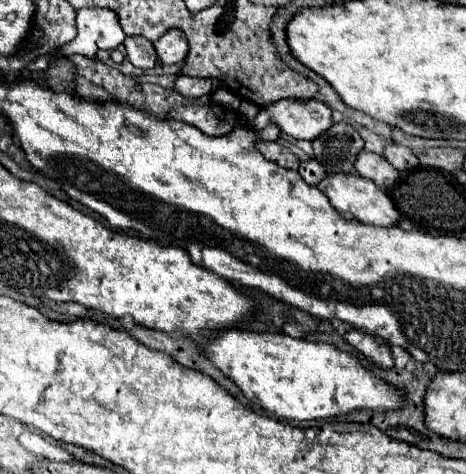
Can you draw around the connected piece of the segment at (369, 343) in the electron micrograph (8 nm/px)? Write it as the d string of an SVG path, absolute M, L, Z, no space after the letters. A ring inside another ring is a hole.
M356 329L344 333L344 341L348 345L352 345L356 351L360 351L368 361L378 365L380 369L392 369L394 361L390 357L390 349L384 341L376 341L374 337L370 337L366 333L360 333Z

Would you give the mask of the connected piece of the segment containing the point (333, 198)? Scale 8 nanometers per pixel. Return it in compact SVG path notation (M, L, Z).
M330 173L326 175L320 183L318 183L318 189L330 199L330 203L342 211L342 213L350 213L352 217L356 217L358 221L362 223L368 223L368 225L378 225L378 227L390 227L398 221L398 211L394 209L390 197L380 191L370 179L364 179L360 175L354 175L354 173Z

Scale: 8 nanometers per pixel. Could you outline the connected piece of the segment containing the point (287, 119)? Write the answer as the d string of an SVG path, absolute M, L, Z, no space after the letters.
M284 99L260 109L250 127L254 131L262 131L270 123L274 123L282 133L294 139L312 141L332 125L332 111L328 105L314 99L312 101Z

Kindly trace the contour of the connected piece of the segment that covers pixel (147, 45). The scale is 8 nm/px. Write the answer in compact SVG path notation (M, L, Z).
M126 37L124 47L126 47L126 55L134 67L150 69L158 63L154 45L144 37Z

